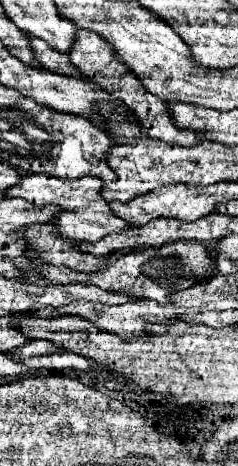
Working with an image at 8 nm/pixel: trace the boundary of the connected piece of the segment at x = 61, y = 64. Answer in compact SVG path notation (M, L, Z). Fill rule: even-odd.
M27 34L27 38L29 38L29 48L35 52L35 58L39 60L39 64L41 64L45 70L51 70L51 72L57 72L57 74L63 74L63 76L83 78L81 72L69 62L67 54L57 52L51 44L47 44L45 40L41 40L41 38L37 38L37 36Z

